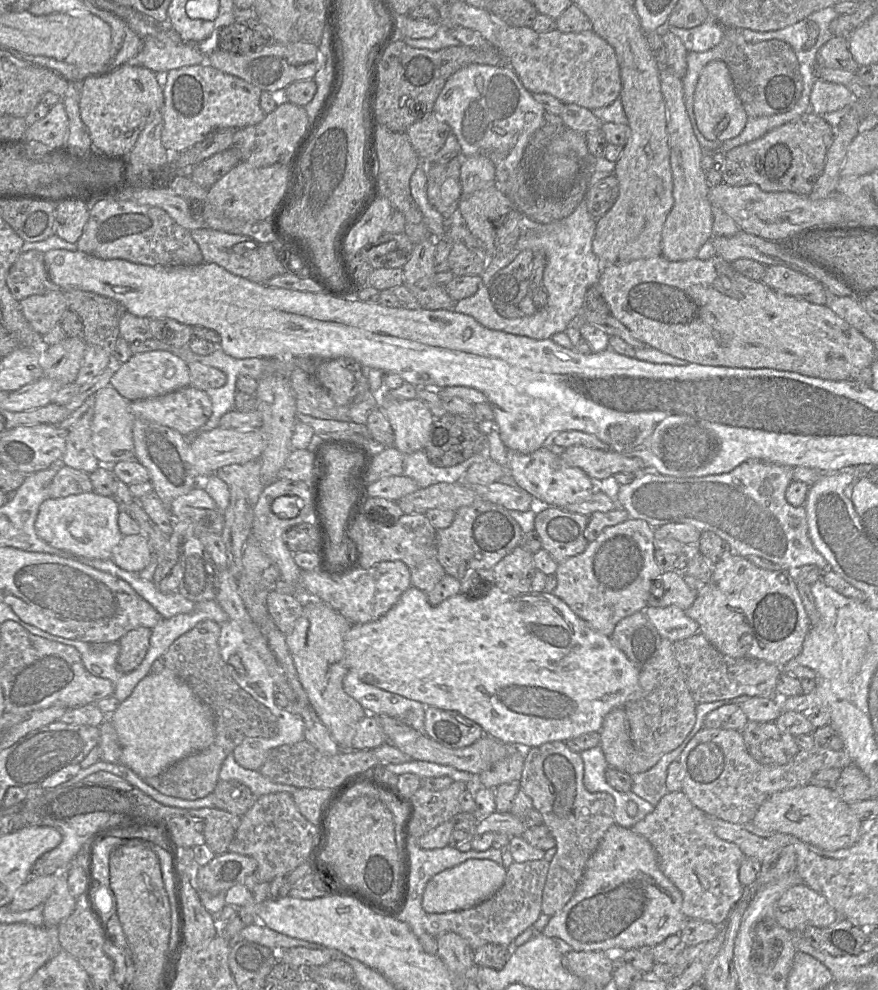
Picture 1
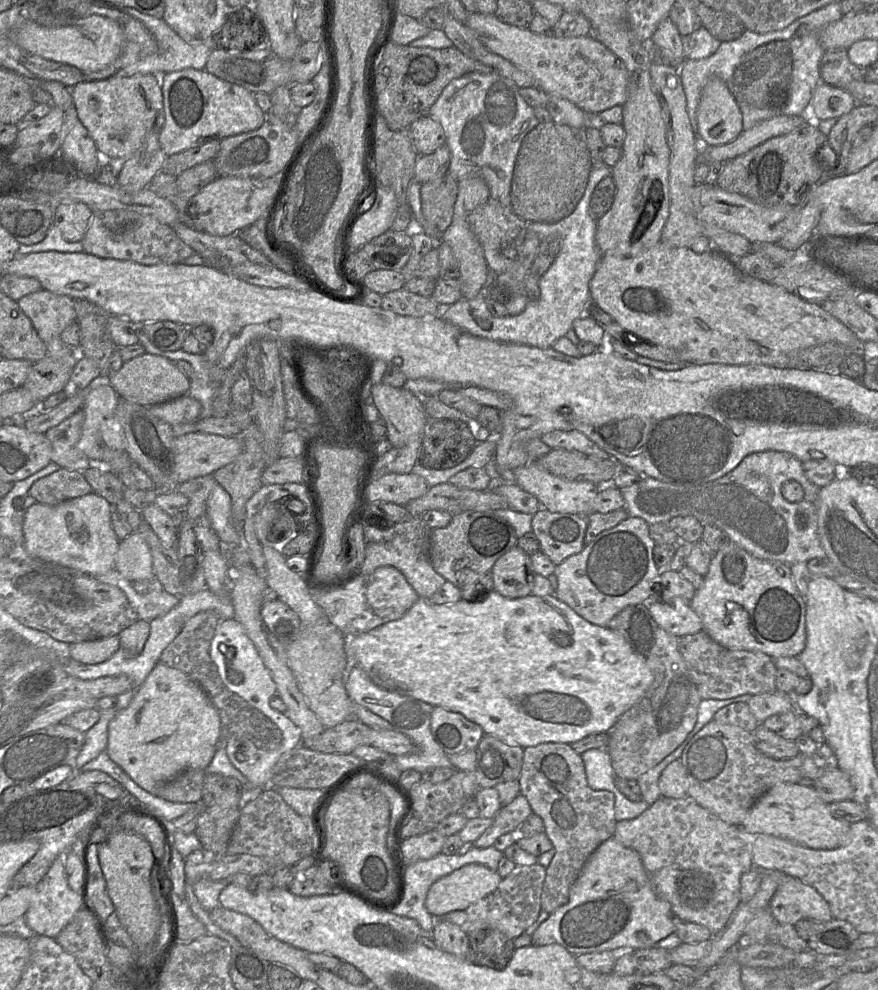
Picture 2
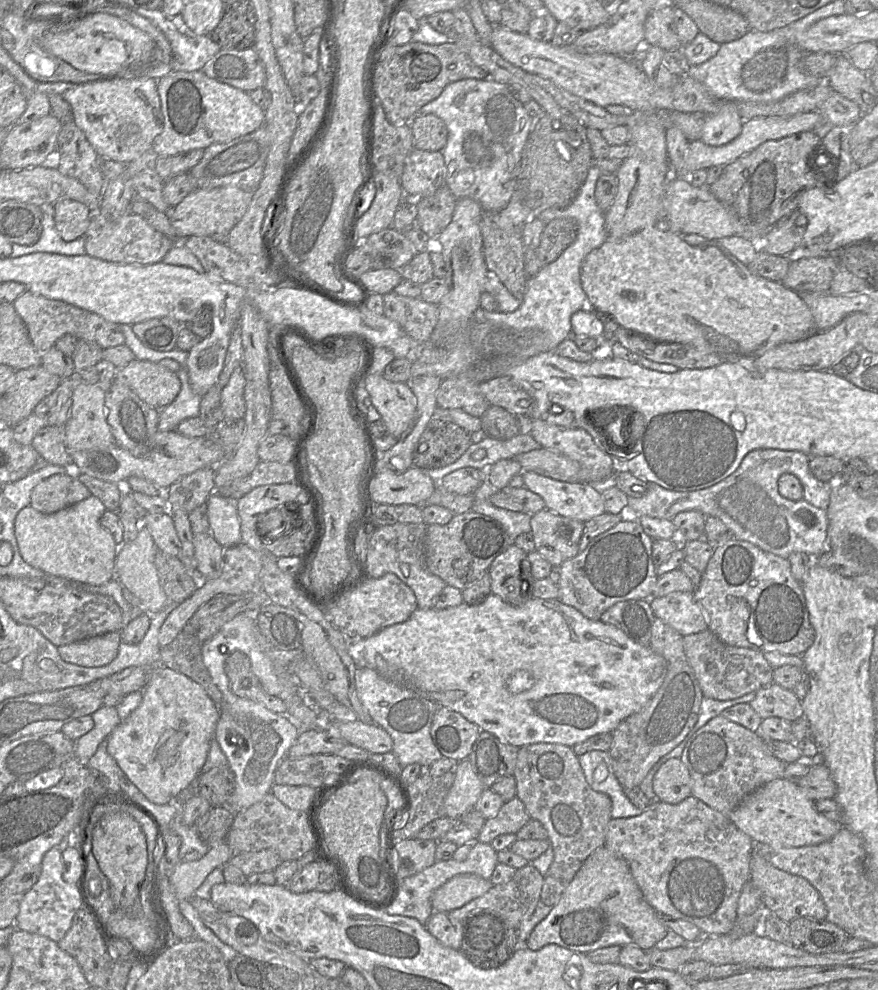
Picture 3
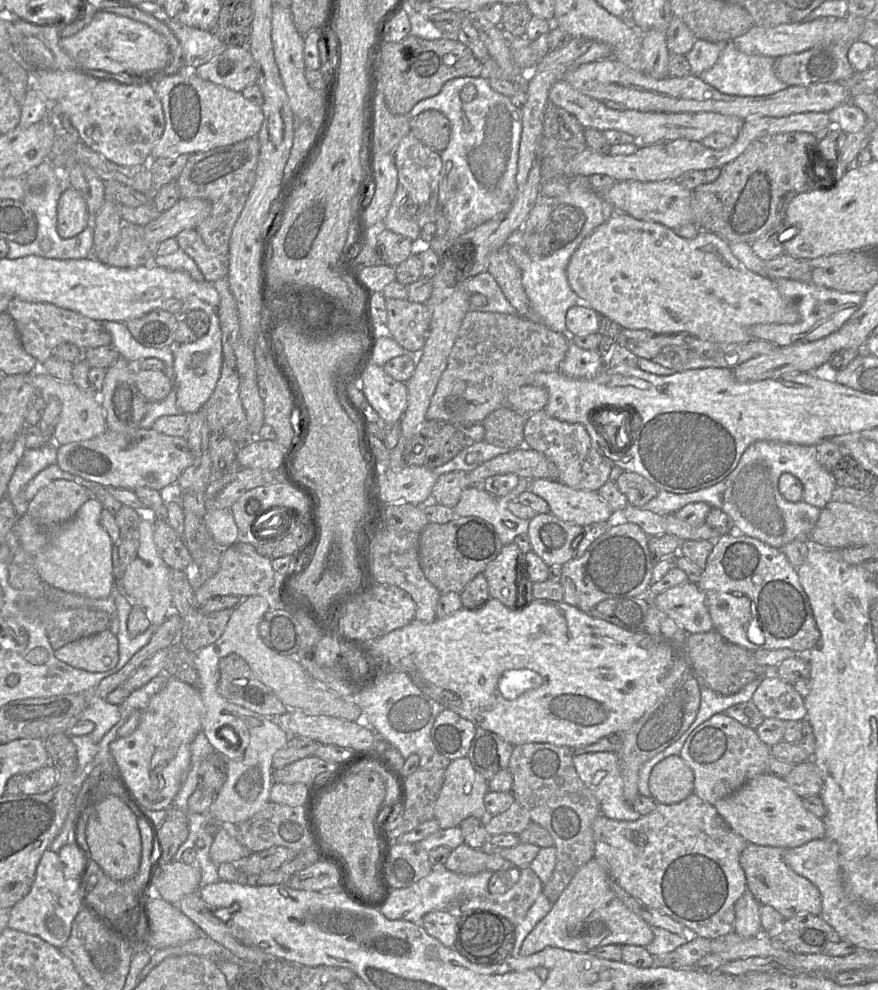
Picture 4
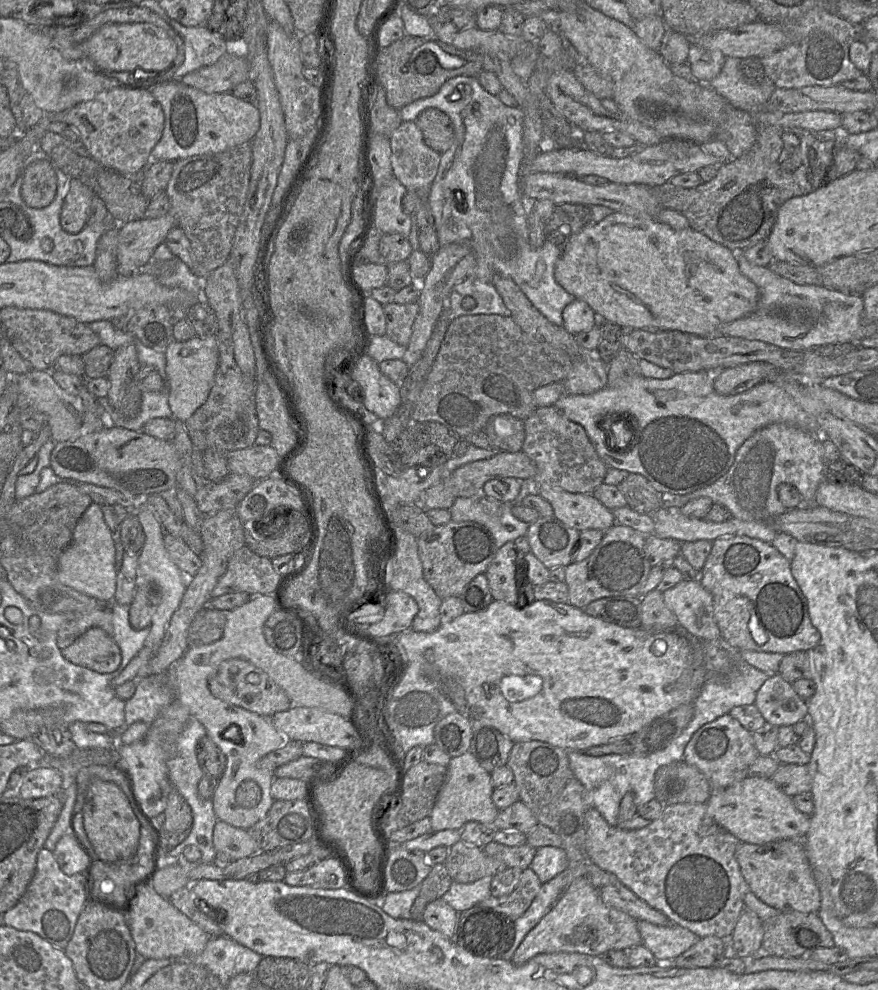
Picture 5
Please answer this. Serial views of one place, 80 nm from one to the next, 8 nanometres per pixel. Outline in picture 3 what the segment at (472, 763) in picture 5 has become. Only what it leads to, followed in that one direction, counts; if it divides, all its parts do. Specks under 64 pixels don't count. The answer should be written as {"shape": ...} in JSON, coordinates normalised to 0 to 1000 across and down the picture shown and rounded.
{"shape":[[[534,767],[522,770],[517,777],[517,791],[507,809],[508,824],[525,829],[525,824],[540,816],[552,797]]]}

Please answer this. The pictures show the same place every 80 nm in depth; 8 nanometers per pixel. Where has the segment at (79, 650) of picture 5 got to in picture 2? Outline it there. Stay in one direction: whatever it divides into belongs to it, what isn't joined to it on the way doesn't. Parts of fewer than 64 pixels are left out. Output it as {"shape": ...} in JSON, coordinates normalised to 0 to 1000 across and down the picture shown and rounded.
{"shape":[[[136,641],[81,649],[80,664],[95,671],[113,671],[123,667],[136,656]]]}

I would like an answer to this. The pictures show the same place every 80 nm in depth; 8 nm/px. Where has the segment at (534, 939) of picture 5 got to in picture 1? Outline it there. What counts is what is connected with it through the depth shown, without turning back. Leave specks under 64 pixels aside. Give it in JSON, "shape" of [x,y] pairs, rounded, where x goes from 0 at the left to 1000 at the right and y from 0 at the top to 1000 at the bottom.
{"shape":[[[697,833],[671,867],[663,888],[649,910],[630,924],[617,943],[633,948],[642,959],[703,964],[754,953],[761,945],[774,942],[785,928],[777,921],[778,905],[771,895],[753,880],[745,857],[719,836]]]}

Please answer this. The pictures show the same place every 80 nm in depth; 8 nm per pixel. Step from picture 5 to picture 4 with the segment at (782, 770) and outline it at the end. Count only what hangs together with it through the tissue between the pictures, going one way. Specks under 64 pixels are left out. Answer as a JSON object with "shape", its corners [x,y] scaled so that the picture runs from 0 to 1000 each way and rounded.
{"shape":[[[924,767],[904,773],[893,788],[912,806],[933,804],[937,797],[935,780]]]}

